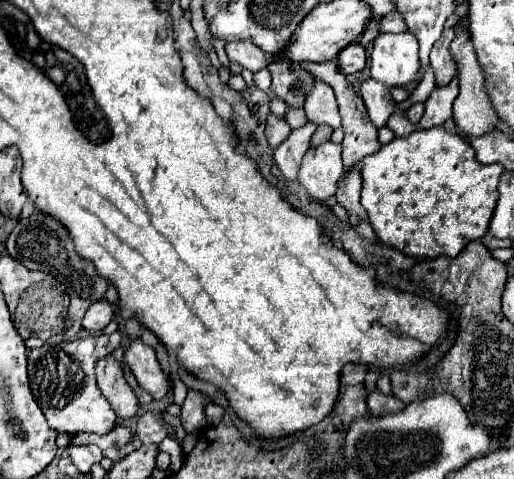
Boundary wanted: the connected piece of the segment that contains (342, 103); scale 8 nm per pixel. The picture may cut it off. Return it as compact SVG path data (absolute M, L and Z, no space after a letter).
M337 60L335 62L319 62L319 64L301 64L301 68L305 68L309 74L313 74L315 78L319 80L325 80L335 96L337 96L337 102L339 102L339 112L341 112L341 118L343 118L343 128L345 128L345 138L343 138L343 164L345 168L351 168L355 166L357 162L361 162L365 156L377 152L381 148L379 140L377 140L377 126L369 120L369 114L367 114L367 108L363 104L363 98L355 92L355 88L347 82L345 74L339 70L339 64Z

